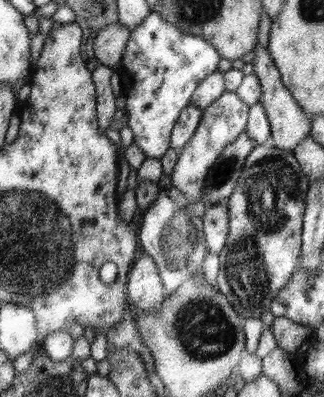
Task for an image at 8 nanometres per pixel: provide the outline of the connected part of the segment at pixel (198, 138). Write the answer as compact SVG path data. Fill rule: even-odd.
M231 92L224 93L218 101L203 109L199 127L197 127L191 140L178 151L177 162L173 168L173 174L171 174L171 184L189 200L187 206L190 207L192 202L203 201L207 174L216 164L222 150L237 140L239 134L246 132L249 124L249 113L249 104Z

